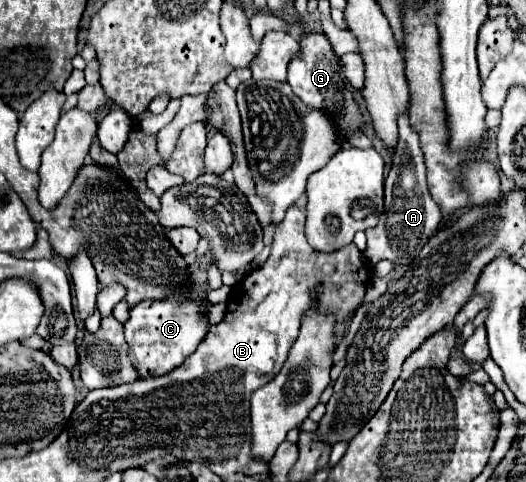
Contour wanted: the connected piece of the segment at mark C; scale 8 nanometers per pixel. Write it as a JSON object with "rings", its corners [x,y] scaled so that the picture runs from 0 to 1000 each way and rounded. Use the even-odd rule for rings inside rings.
{"rings":[[[401,525],[375,533],[359,550],[363,600],[321,612],[314,620],[272,620],[249,641],[249,658],[238,670],[238,703],[245,712],[249,749],[264,766],[268,782],[314,778],[340,761],[394,695],[394,558],[409,537]]]}

